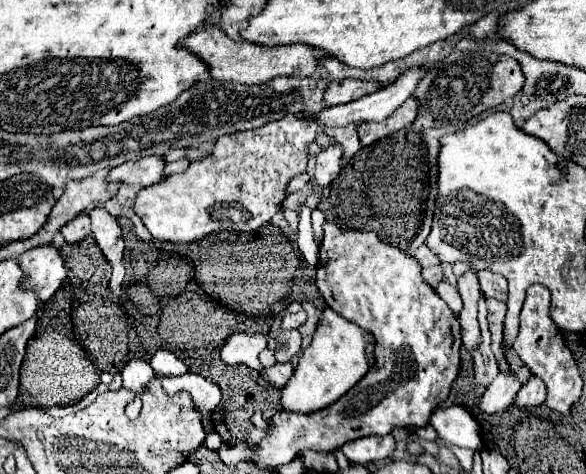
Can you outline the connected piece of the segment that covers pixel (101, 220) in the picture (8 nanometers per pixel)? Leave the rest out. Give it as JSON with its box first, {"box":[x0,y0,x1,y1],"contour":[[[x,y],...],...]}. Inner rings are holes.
{"box":[88,206,124,294],"contour":[[[96,206],[94,210],[90,210],[88,216],[92,218],[92,236],[114,270],[110,278],[109,289],[113,294],[120,294],[120,286],[124,280],[124,266],[120,262],[124,240],[120,234],[120,226],[116,218],[106,212],[104,206]]]}

